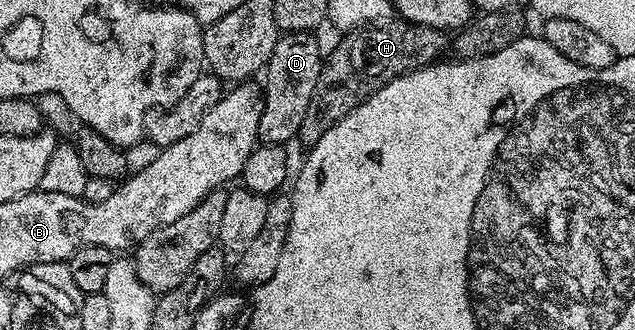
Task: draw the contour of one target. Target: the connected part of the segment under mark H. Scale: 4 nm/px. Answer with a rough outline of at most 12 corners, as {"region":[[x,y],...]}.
{"region":[[357,25],[325,57],[299,141],[313,146],[396,77],[447,51],[440,28]]}

